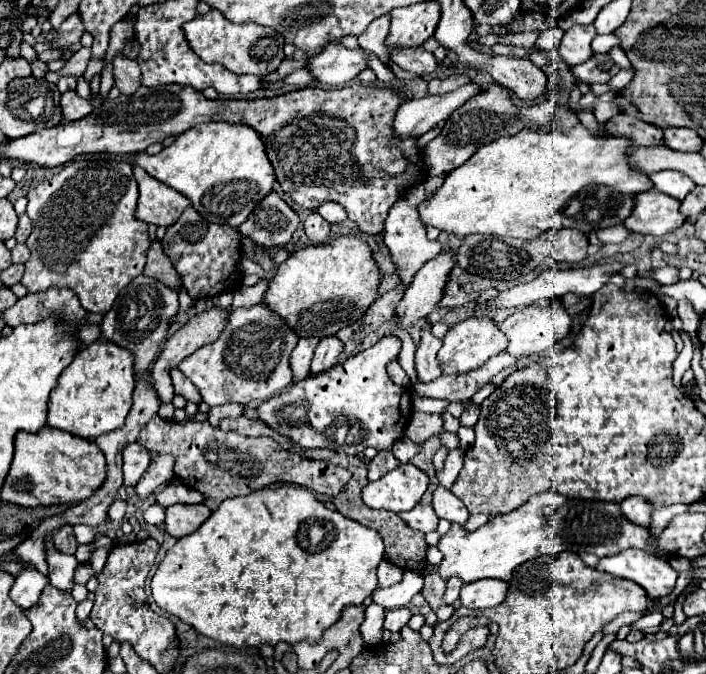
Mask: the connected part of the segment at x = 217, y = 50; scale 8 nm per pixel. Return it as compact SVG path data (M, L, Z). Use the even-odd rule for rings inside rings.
M211 10L209 14L195 16L191 22L183 26L183 32L189 46L201 60L219 62L235 74L257 74L257 76L267 74L277 70L285 58L283 54L285 38L277 30L269 26L259 26L255 22L235 24L227 20L219 10ZM249 70L265 70L265 72L249 72Z

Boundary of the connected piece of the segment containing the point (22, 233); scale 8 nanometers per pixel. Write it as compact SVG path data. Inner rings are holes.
M21 214L19 216L19 226L17 226L17 234L15 234L15 240L17 242L25 242L31 234L31 222L29 222L29 216L27 214Z

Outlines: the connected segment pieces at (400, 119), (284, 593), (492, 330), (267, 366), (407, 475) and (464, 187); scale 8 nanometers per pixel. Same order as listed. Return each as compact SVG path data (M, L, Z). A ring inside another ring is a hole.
M471 82L441 96L407 98L405 102L401 102L397 110L397 116L393 122L393 136L419 138L421 134L435 128L439 122L447 120L453 110L463 106L463 102L477 92L479 92L479 86Z
M295 486L263 488L263 490L251 492L249 496L237 496L237 498L225 500L195 532L179 538L177 544L161 560L157 572L151 580L151 592L153 592L153 598L155 598L155 602L161 610L181 618L183 622L193 626L199 634L203 634L211 640L217 640L221 644L227 644L227 646L237 646L237 648L261 646L261 644L275 646L277 642L297 644L297 642L303 642L303 640L307 640L311 644L317 644L321 640L323 632L339 620L341 610L347 604L363 604L363 600L373 594L373 590L377 588L375 570L377 570L381 560L383 560L383 540L375 530L369 530L369 528L361 526L359 522L349 520L343 514L325 508L309 490L295 488Z
M467 318L463 322L451 326L449 332L445 334L443 346L437 352L439 368L441 368L443 376L471 372L471 370L481 368L489 358L503 352L505 346L507 346L507 338L491 318Z
M263 304L235 308L229 318L231 322L217 342L203 346L179 364L179 370L199 388L203 402L209 406L227 402L247 406L249 402L263 402L291 386L293 370L289 366L289 356L297 344L293 330L289 330L281 318L275 318Z
M401 464L393 472L385 474L377 482L369 482L363 488L363 502L371 508L383 508L389 512L413 510L425 494L429 478L413 464Z
M577 126L567 134L557 130L521 130L515 136L505 136L481 146L473 158L457 170L451 170L445 176L443 186L417 206L419 218L425 228L433 226L459 238L467 234L485 234L523 240L533 240L545 230L579 228L587 232L595 230L595 226L619 224L629 216L633 194L653 188L647 174L639 174L627 164L627 148L629 142L625 138L597 142L585 126ZM601 186L609 188L609 206L613 206L613 210L603 212L597 218L597 224L587 218L575 220L565 214L575 196L581 198L585 192Z

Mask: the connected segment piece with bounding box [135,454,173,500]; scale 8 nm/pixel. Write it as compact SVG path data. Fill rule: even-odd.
M157 454L149 468L145 470L145 474L141 476L139 484L135 486L135 494L141 500L147 500L151 494L155 494L155 490L169 482L173 478L173 458L169 458L169 454Z

